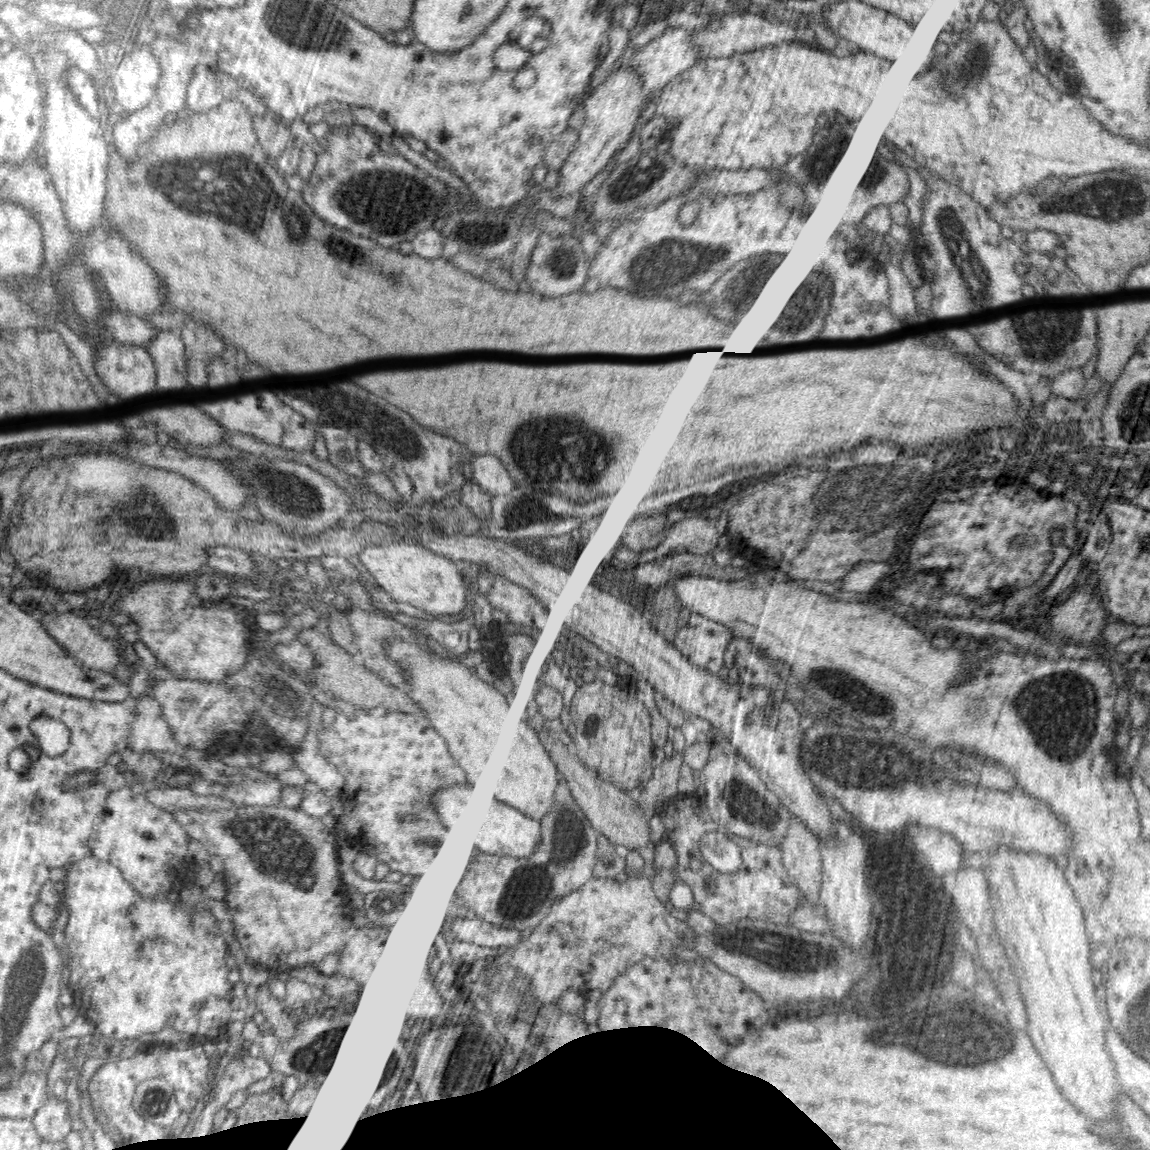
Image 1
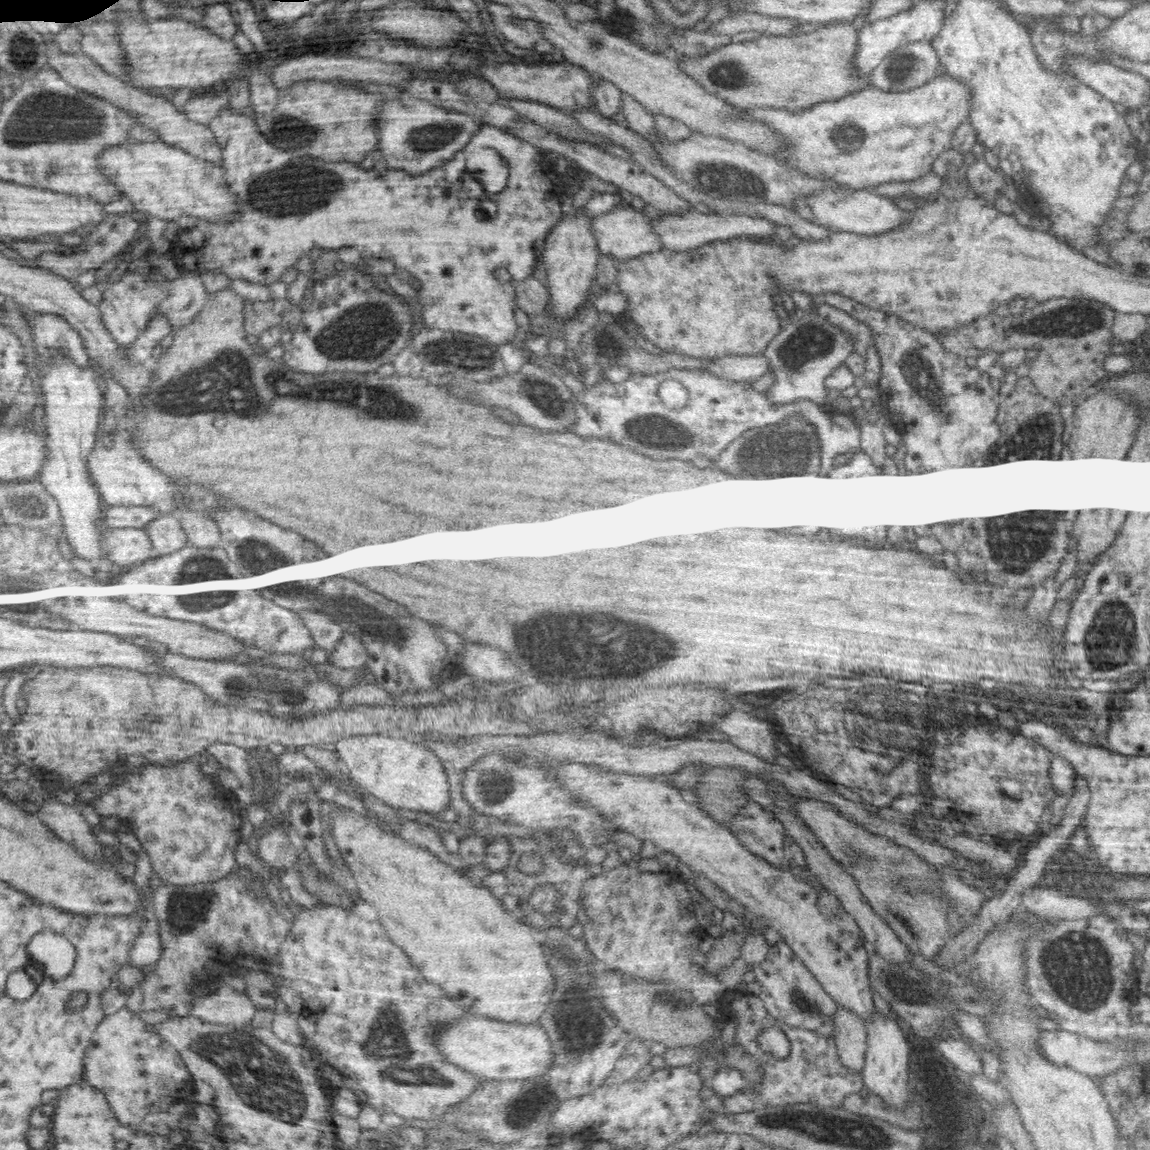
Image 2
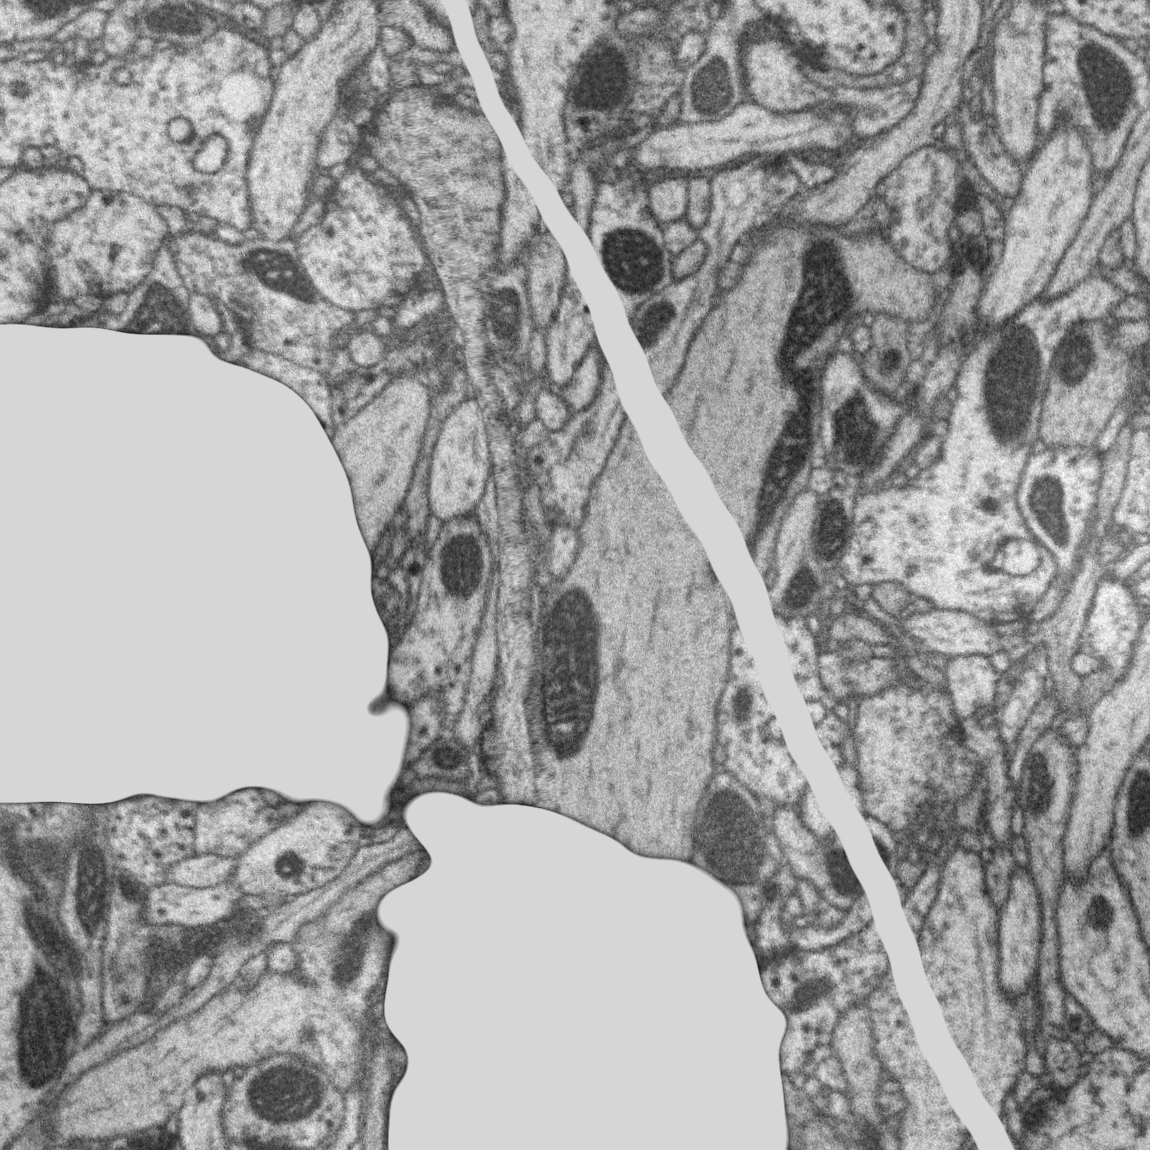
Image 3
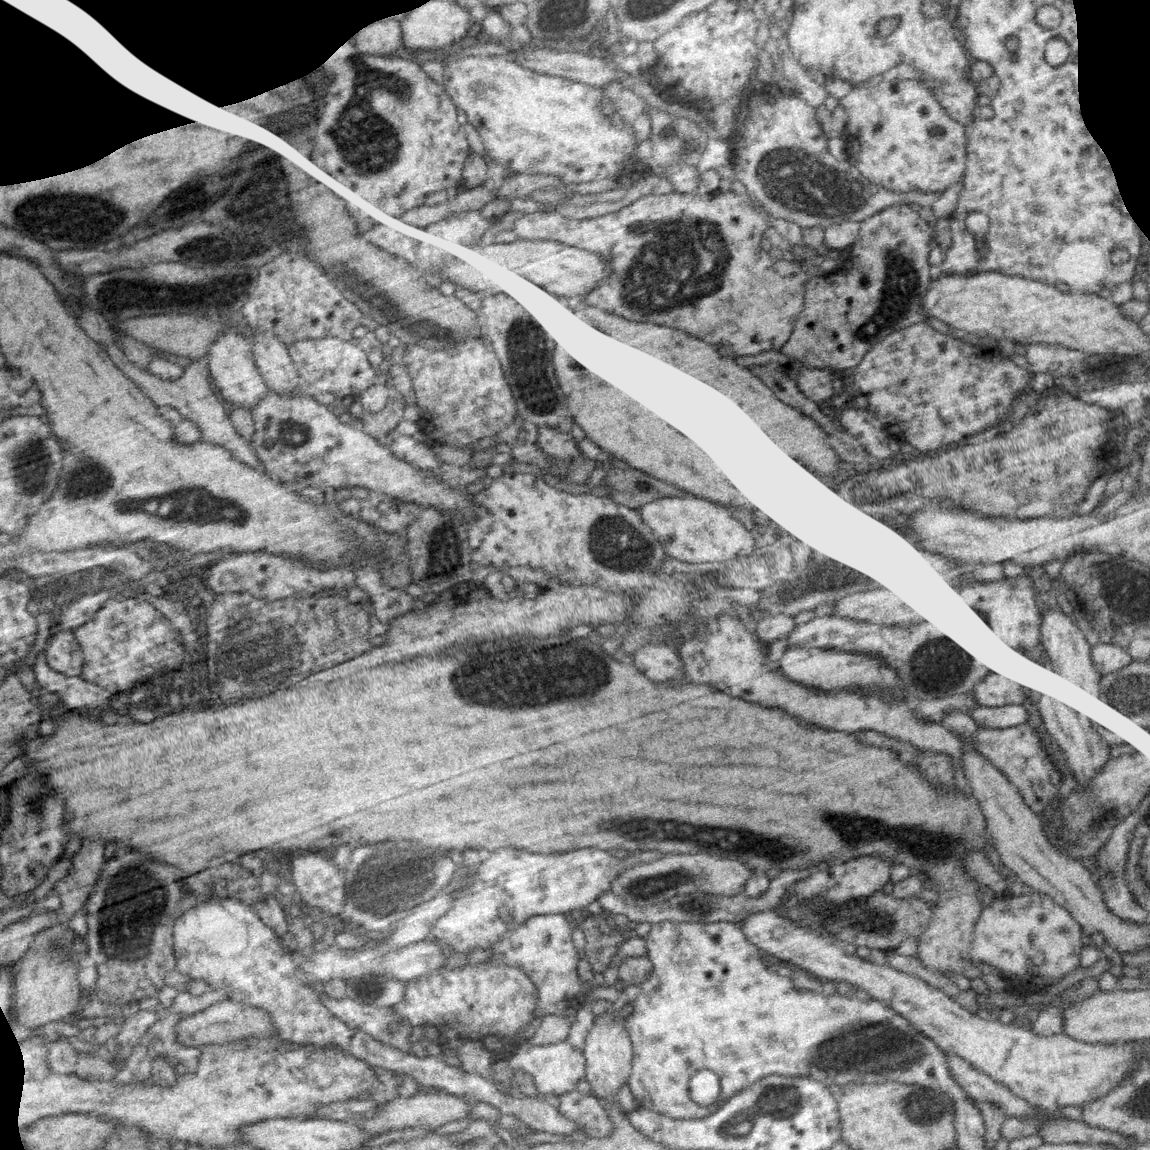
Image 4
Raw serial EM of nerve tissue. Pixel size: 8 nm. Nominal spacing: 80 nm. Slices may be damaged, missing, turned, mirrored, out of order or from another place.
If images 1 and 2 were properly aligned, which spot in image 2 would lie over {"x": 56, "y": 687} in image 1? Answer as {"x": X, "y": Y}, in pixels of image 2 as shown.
{"x": 62, "y": 901}

